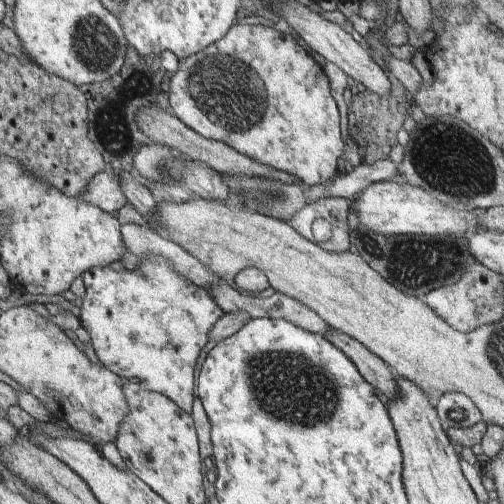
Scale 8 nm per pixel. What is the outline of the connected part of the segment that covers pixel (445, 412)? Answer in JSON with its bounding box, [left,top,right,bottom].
[437,391,485,428]

